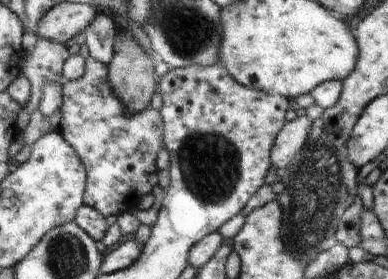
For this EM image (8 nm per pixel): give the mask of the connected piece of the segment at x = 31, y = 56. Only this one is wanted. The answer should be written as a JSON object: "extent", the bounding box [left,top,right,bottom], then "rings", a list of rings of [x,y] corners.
{"extent":[24,38,72,114],"rings":[[[38,38],[33,51],[24,56],[24,75],[33,84],[33,97],[25,105],[24,110],[31,114],[41,109],[43,89],[49,83],[62,83],[66,80],[65,64],[72,56],[68,44],[57,43],[50,39]]]}

